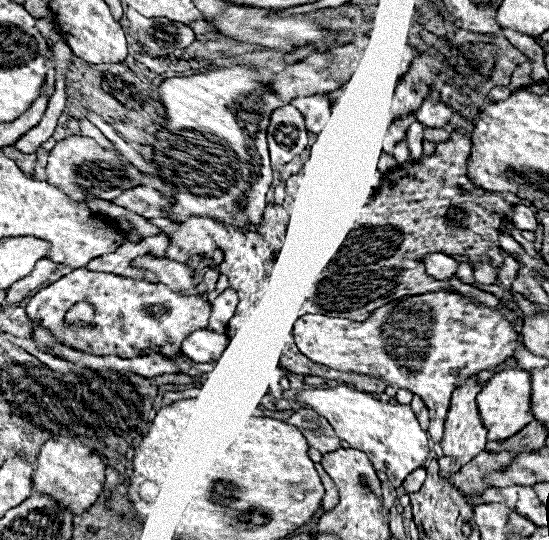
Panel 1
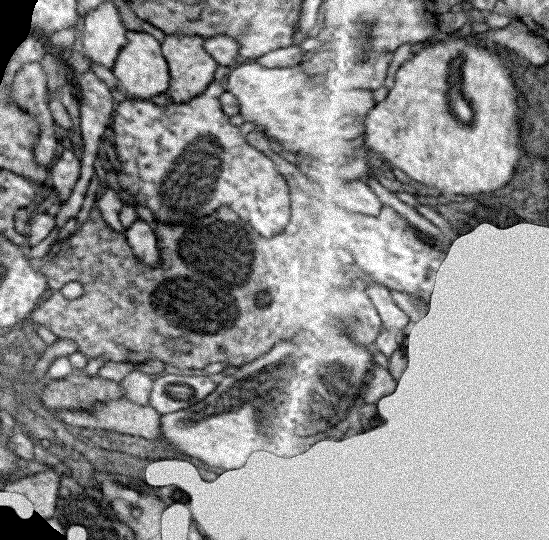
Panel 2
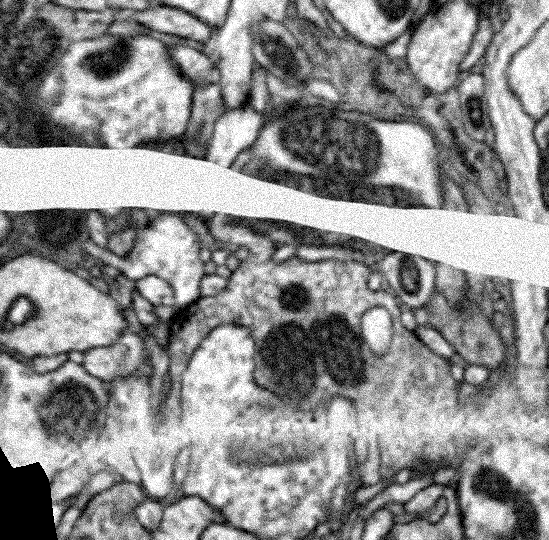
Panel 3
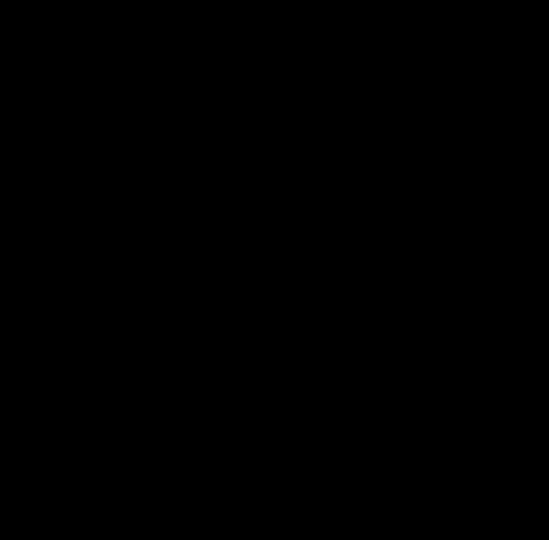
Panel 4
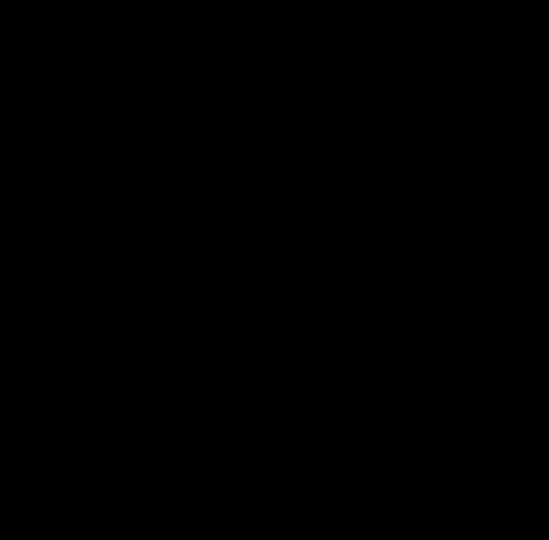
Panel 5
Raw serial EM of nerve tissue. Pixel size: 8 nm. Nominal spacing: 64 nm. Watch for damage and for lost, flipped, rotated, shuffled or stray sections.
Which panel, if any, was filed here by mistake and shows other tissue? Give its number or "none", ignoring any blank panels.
none

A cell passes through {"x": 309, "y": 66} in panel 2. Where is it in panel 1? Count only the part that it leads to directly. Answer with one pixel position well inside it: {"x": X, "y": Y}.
{"x": 389, "y": 494}

